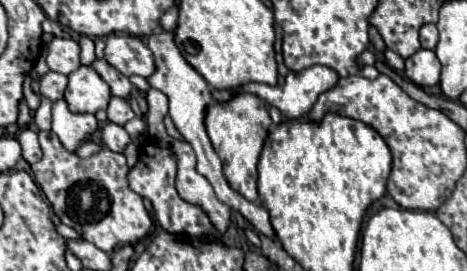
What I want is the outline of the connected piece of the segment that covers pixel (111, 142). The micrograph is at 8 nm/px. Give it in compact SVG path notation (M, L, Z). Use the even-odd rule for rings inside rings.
M108 123L106 127L102 127L102 141L104 145L114 151L114 153L124 153L126 145L132 141L130 135L126 133L124 127L120 125L114 125L114 123Z

